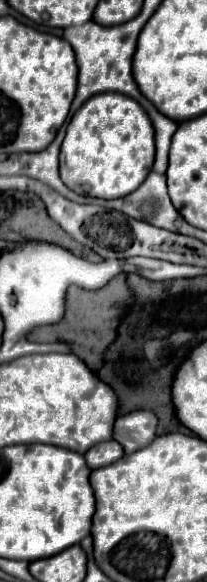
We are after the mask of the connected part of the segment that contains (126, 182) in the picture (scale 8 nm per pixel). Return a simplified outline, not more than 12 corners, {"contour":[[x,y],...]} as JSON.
{"contour":[[91,96],[67,124],[61,178],[121,198],[155,160],[131,96]]}

